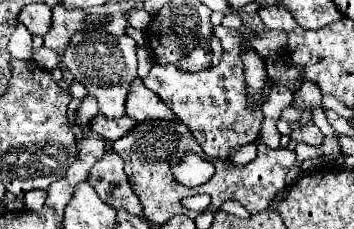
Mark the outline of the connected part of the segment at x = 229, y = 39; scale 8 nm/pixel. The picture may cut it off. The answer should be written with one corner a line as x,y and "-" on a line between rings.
214,26
214,36
220,38
224,54
218,66
204,72
180,72
172,64
156,64
144,78
144,86
156,92
184,122
198,144
210,158
230,158
232,150
256,142
262,126
262,104
256,104
256,110
248,106
248,86
244,84
244,64
240,64
240,32
234,28

